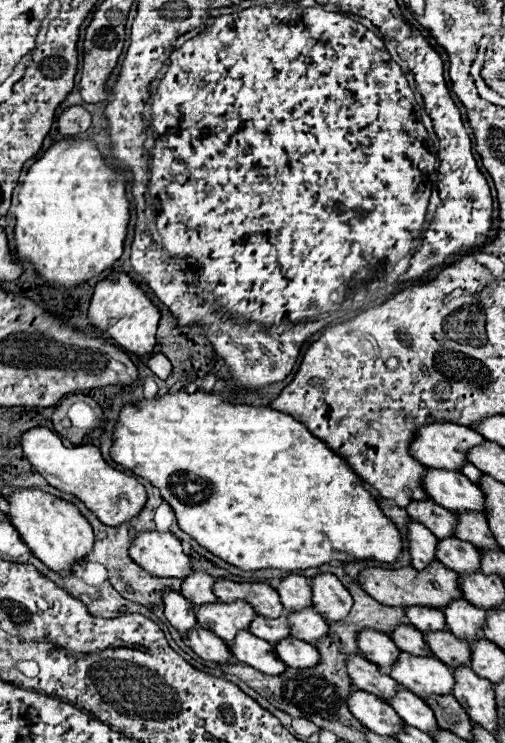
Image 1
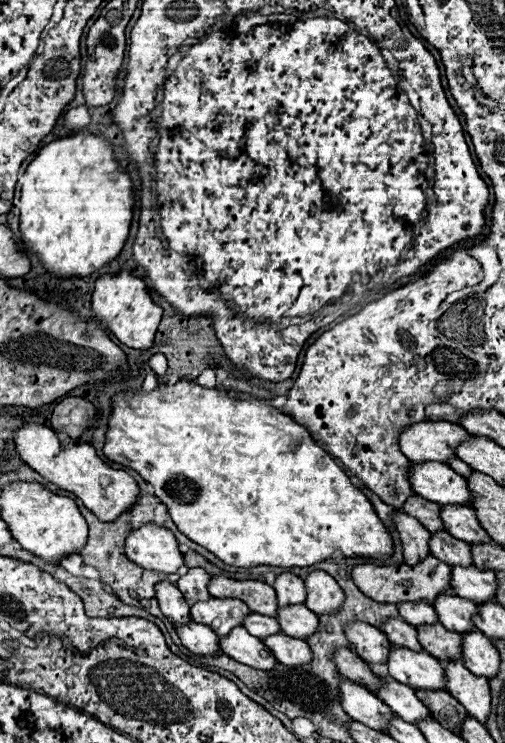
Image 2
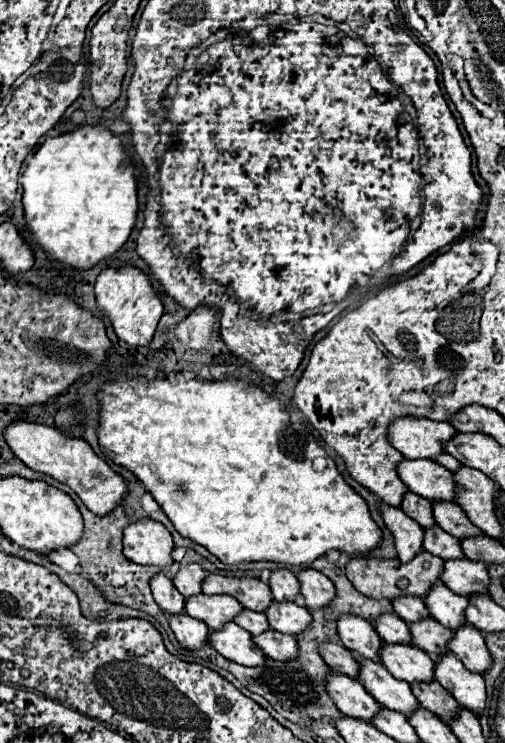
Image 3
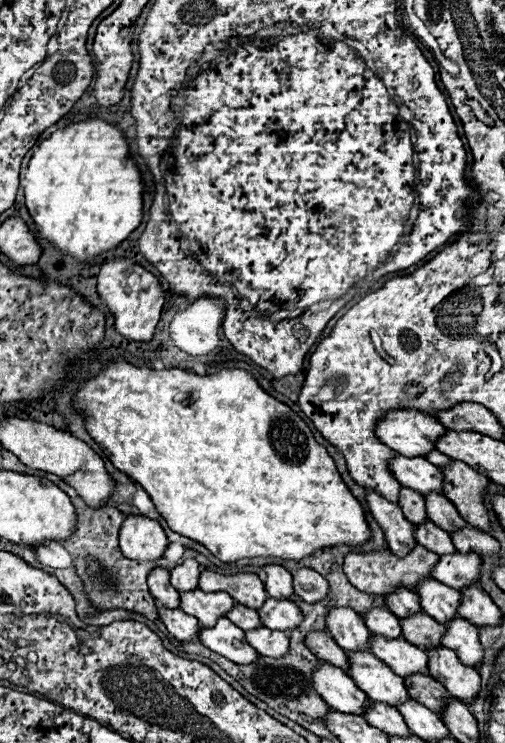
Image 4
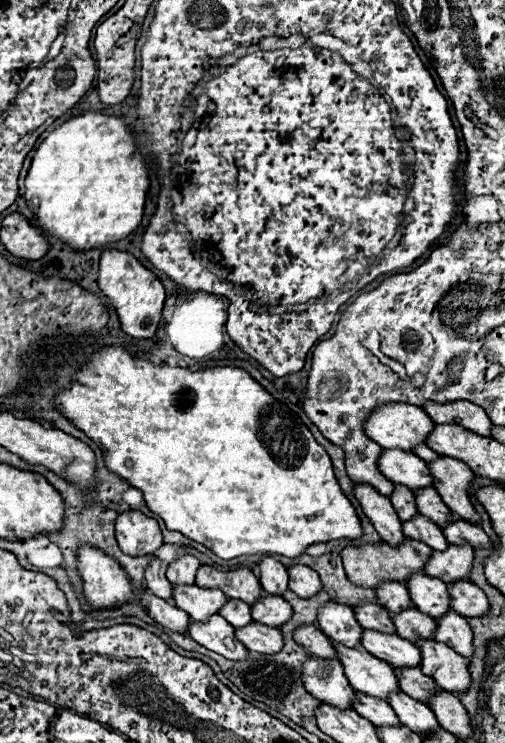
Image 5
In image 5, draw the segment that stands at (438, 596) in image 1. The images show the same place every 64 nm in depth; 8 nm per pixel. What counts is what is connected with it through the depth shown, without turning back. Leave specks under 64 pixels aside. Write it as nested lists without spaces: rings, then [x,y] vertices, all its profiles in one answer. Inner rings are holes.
[[[404,538],[398,546],[390,546],[388,542],[380,540],[376,544],[364,544],[364,546],[346,546],[342,550],[342,562],[344,562],[344,570],[346,576],[358,584],[358,586],[366,586],[366,588],[376,588],[380,582],[384,580],[396,580],[396,582],[406,582],[410,574],[414,572],[422,572],[424,562],[430,556],[430,548],[418,540],[410,540]]]

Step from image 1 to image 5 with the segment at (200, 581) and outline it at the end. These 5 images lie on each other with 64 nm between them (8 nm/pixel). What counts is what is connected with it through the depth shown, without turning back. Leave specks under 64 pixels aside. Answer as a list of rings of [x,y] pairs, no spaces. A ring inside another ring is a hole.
[[[184,554],[184,556],[180,556],[168,564],[166,576],[172,584],[194,584],[198,566],[200,566],[200,562],[194,556]]]

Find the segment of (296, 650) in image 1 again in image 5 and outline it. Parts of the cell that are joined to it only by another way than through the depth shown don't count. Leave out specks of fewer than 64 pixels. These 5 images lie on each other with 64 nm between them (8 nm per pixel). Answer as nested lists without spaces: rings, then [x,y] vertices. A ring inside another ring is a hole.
[[[252,622],[244,628],[236,628],[236,638],[248,650],[254,650],[260,654],[276,654],[284,646],[280,630],[260,624],[260,622]]]

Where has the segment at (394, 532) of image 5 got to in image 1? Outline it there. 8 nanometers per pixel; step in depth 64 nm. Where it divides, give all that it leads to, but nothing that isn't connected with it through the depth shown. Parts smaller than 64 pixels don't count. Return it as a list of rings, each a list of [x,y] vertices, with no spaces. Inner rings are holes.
[[[410,520],[406,530],[406,542],[410,550],[410,562],[414,568],[426,568],[426,564],[434,558],[434,544],[438,542],[432,532],[428,532],[420,522]]]

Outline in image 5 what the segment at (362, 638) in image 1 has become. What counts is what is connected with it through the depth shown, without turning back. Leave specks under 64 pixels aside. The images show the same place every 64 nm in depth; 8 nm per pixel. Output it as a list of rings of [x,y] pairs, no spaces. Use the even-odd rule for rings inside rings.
[[[326,602],[318,608],[318,628],[334,642],[348,644],[350,648],[360,646],[362,626],[356,622],[350,606]]]

